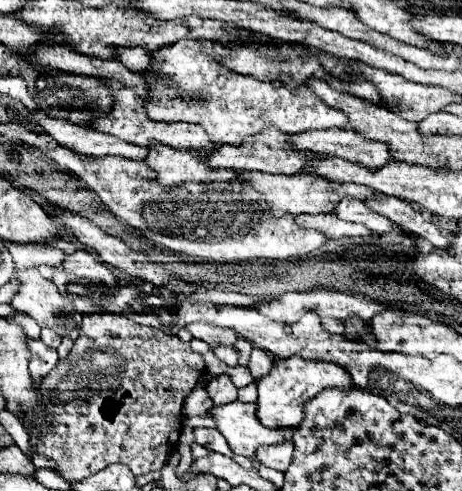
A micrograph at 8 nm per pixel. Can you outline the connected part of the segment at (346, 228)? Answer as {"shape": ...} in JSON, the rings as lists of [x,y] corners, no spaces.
{"shape":[[[295,215],[295,223],[301,229],[315,229],[325,233],[327,239],[339,239],[339,237],[355,237],[355,235],[369,235],[371,231],[359,223],[349,223],[349,221],[341,221],[335,215]]]}

